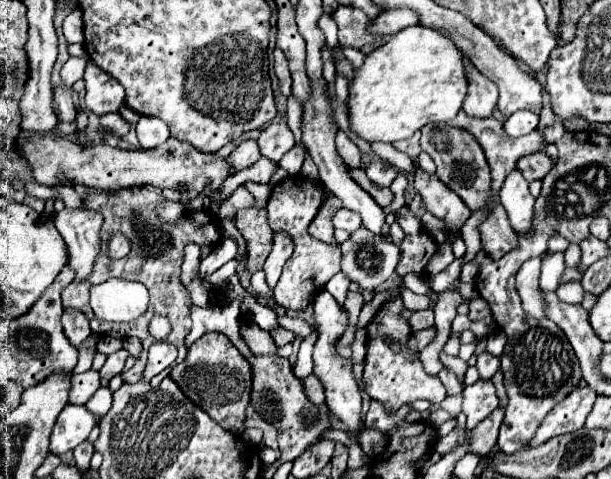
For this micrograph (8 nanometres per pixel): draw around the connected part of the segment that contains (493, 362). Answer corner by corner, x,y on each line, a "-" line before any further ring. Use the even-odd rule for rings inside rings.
483,351
477,357
477,369
479,369
479,377
481,379
491,379
495,375
495,371
499,369
499,357
489,355
487,351

